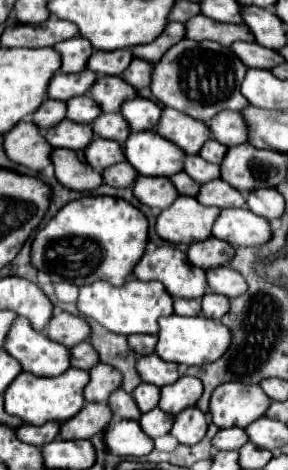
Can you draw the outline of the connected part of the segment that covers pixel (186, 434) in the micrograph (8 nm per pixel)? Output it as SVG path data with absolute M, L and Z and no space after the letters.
M188 407L176 415L172 435L184 445L196 445L208 431L206 415L198 407Z

